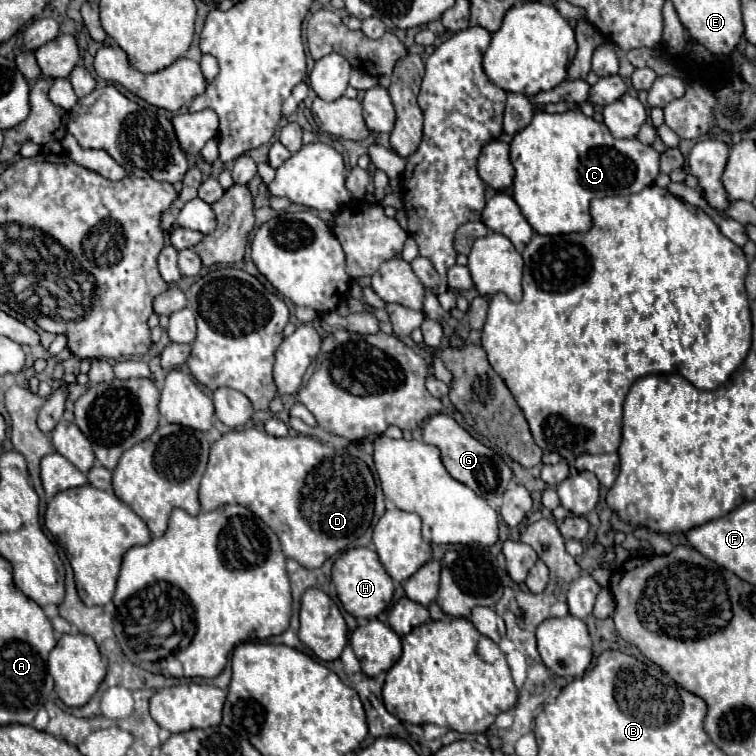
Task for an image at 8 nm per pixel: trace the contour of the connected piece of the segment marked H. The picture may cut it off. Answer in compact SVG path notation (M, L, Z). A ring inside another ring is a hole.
M357 547L345 551L333 565L331 579L337 587L337 595L341 605L347 613L351 613L357 619L373 619L381 611L387 609L387 605L393 599L393 579L387 575L385 567L379 561L379 555L371 547Z

